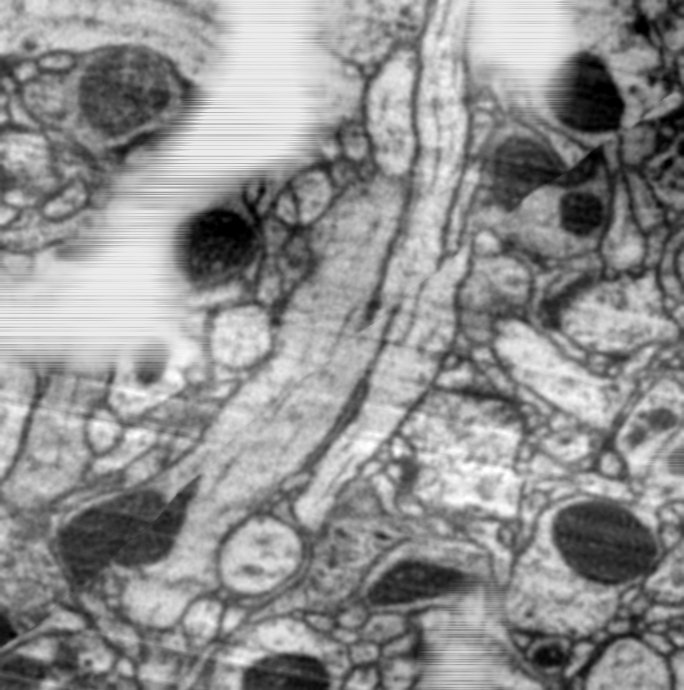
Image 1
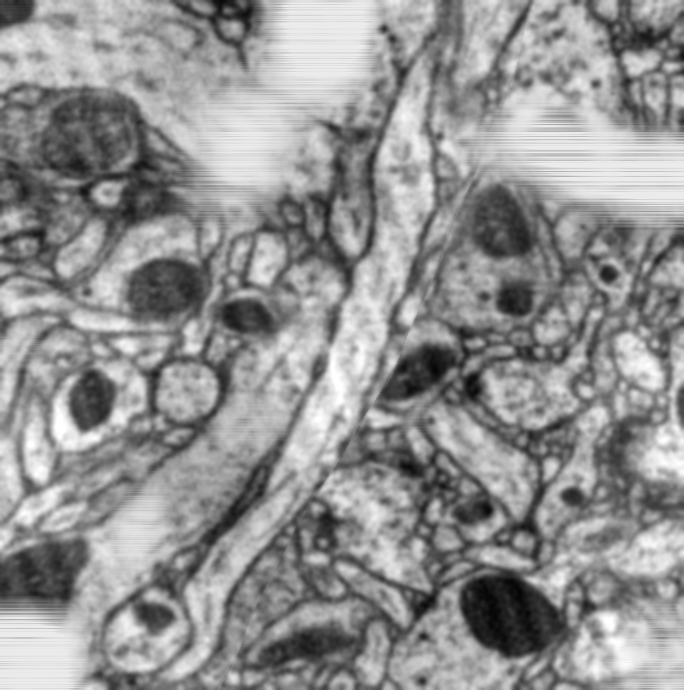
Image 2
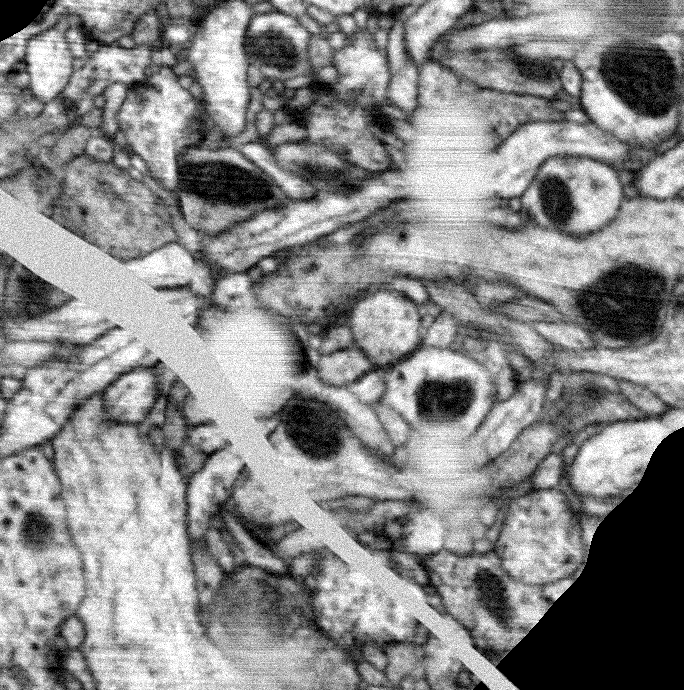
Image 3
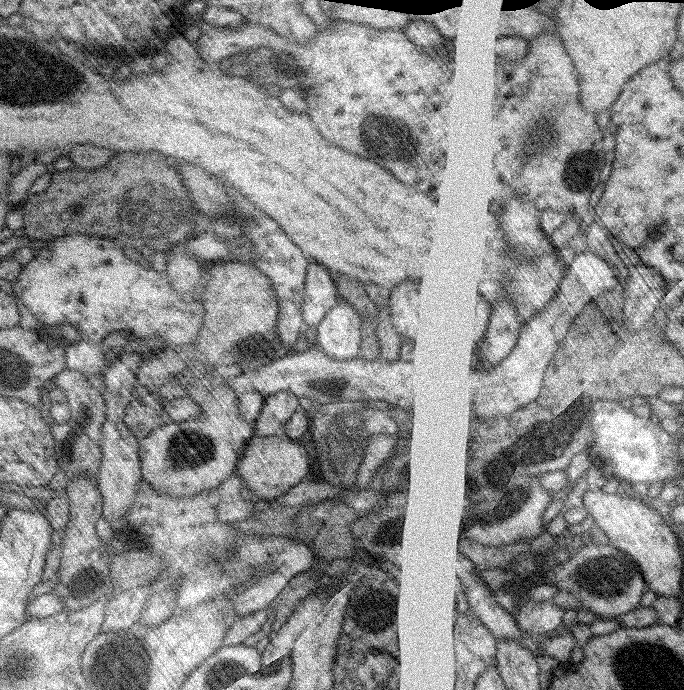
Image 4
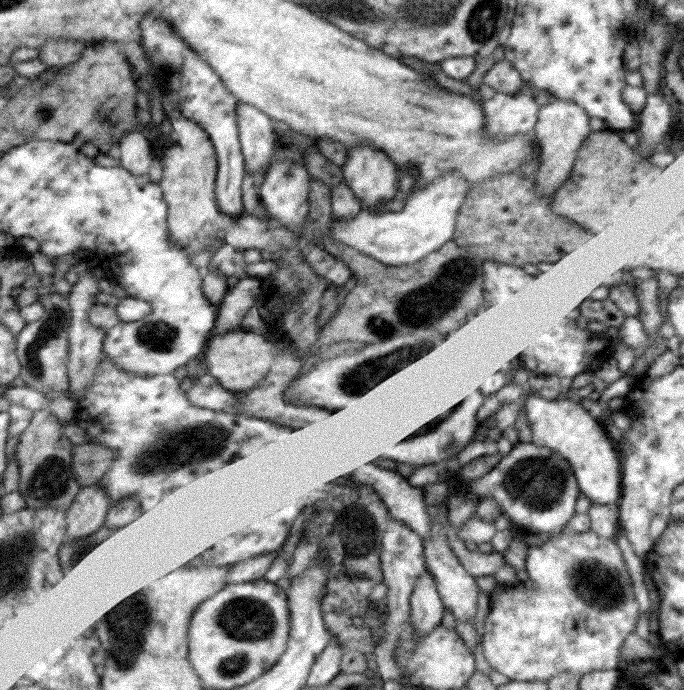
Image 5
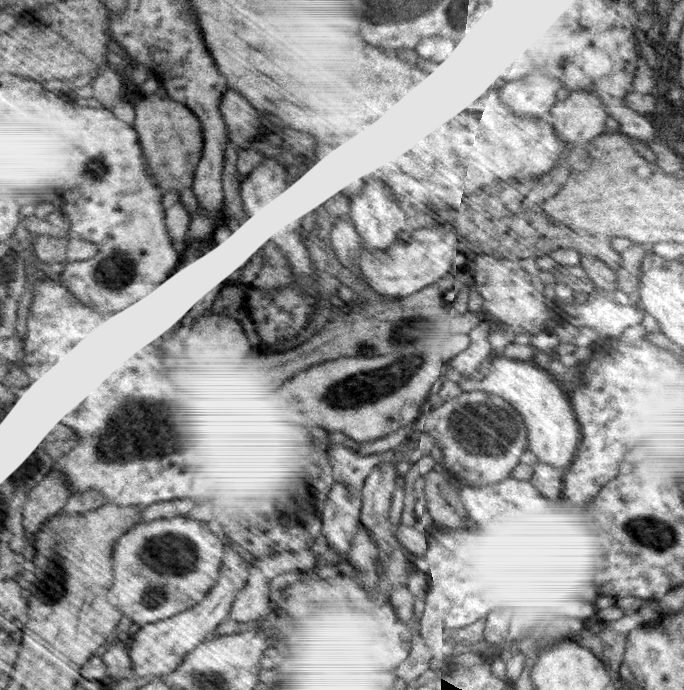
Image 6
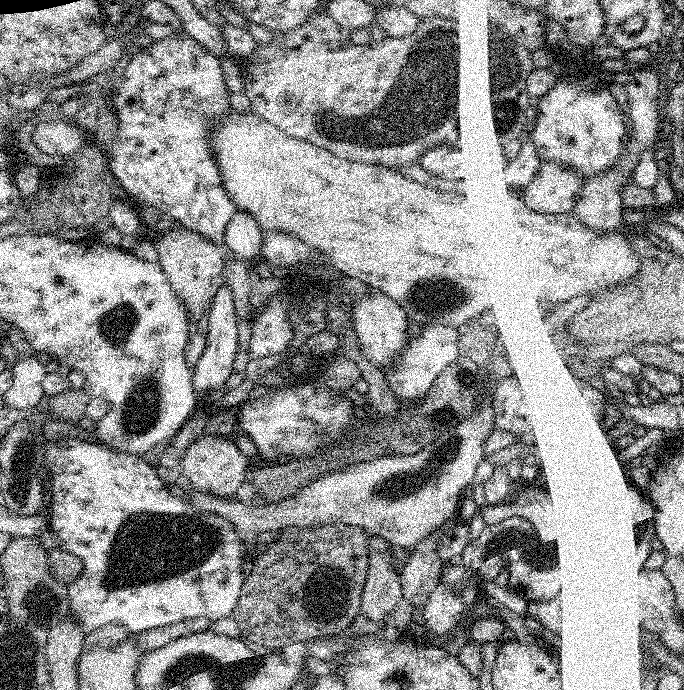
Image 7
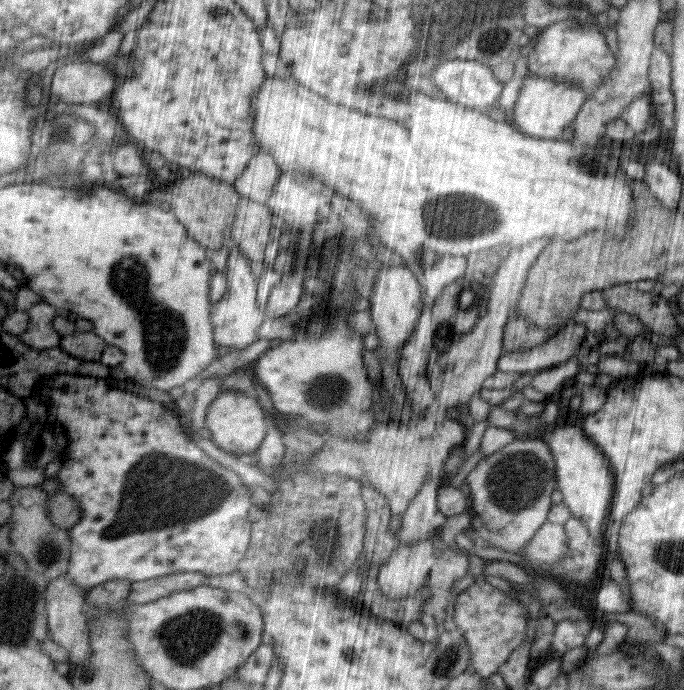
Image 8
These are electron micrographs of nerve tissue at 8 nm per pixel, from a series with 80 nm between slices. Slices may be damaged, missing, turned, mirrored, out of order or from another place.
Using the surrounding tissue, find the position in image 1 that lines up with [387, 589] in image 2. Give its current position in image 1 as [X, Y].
[481, 525]

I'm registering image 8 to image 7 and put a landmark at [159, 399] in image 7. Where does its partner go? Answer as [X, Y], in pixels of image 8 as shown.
[181, 347]

